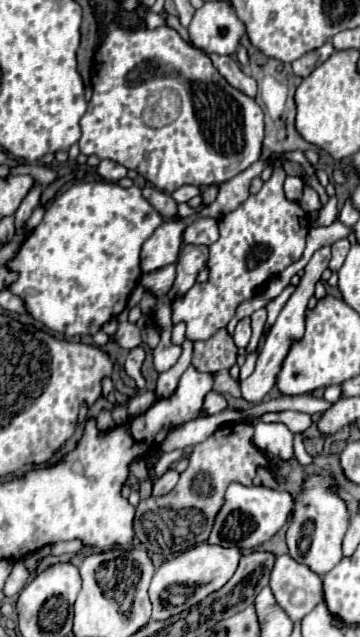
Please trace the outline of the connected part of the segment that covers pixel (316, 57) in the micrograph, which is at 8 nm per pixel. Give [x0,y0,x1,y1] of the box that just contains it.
[292,43,334,77]

